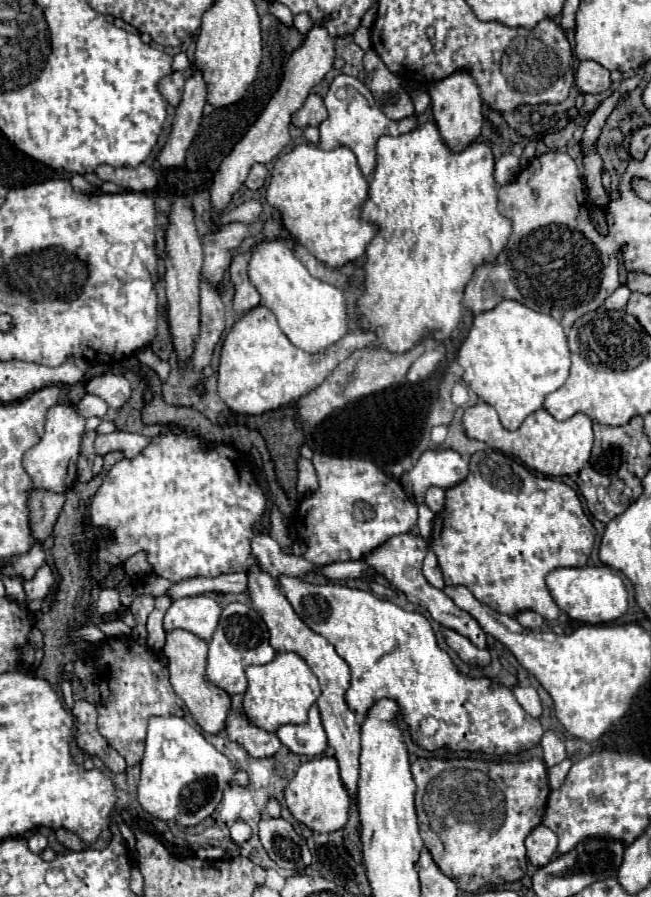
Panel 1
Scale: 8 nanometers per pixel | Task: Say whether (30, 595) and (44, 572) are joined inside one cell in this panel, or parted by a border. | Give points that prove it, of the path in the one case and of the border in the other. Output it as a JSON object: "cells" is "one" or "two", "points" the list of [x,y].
{"cells":"one","points":[[33,595]]}

